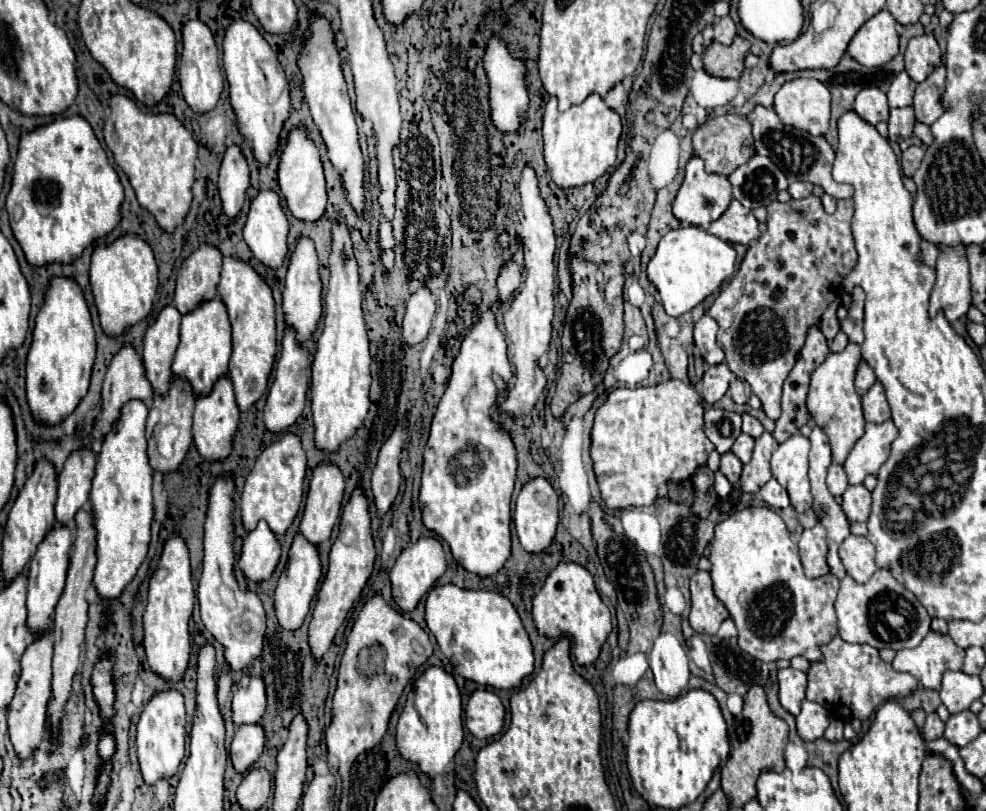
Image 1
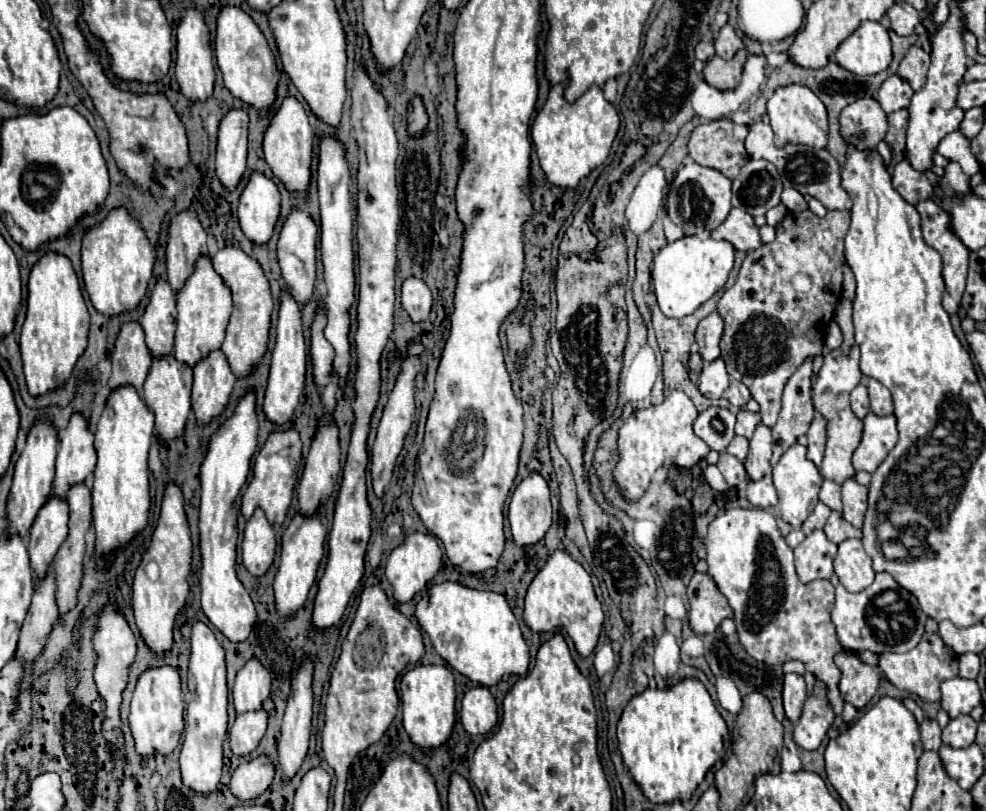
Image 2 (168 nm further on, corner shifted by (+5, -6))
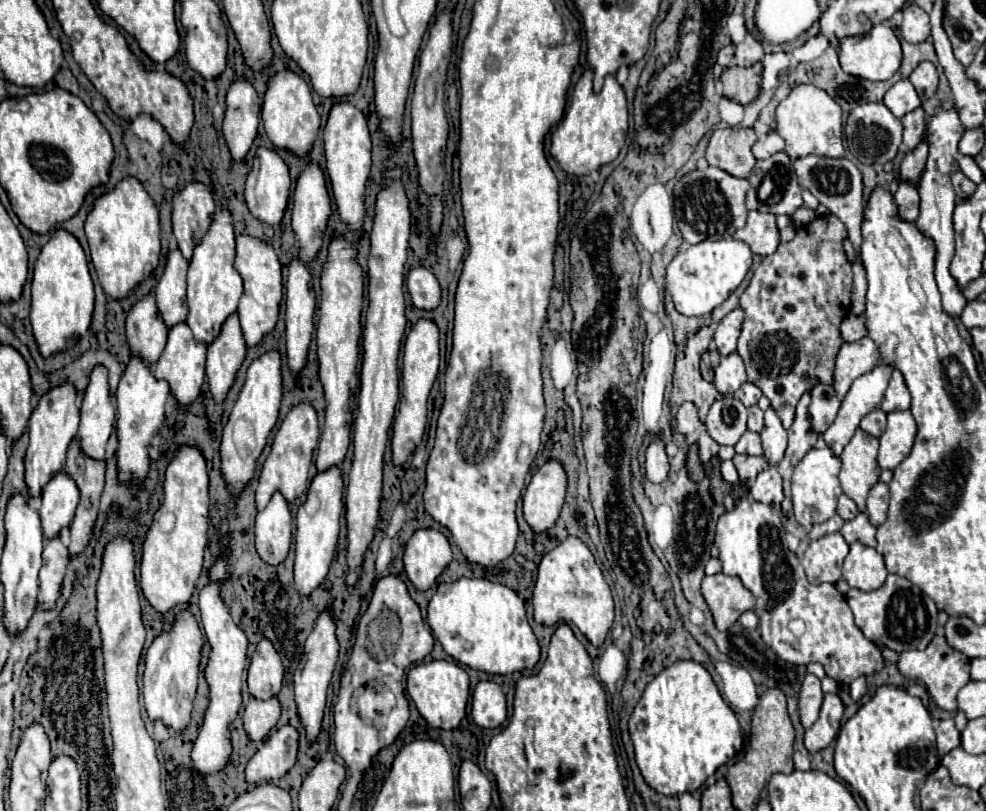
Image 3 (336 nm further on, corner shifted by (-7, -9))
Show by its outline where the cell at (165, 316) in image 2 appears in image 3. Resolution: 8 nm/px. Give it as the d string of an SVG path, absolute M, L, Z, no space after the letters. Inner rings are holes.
M179 250L169 252L165 272L155 288L155 302L165 326L177 326L179 322L187 320L187 260L181 256Z

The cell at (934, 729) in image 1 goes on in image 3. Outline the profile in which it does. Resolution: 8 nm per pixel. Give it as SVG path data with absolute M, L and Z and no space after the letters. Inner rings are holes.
M941 720L935 728L937 732L937 752L939 756L945 756L949 750L957 748L961 744L961 736L953 724L953 720Z

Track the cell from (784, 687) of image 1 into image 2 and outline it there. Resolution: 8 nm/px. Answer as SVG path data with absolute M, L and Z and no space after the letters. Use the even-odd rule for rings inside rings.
M787 673L785 683L783 683L783 705L785 705L785 713L791 723L799 719L805 699L807 699L805 679L797 673Z

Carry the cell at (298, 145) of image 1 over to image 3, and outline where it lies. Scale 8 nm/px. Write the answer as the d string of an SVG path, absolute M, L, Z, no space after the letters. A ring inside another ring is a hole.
M281 72L275 74L269 80L269 88L265 92L265 102L263 102L263 126L265 132L269 136L269 140L273 142L275 148L283 148L291 154L295 154L301 160L307 160L309 152L315 146L317 140L317 132L319 132L319 112L311 100L311 92L307 82L297 76L295 72Z

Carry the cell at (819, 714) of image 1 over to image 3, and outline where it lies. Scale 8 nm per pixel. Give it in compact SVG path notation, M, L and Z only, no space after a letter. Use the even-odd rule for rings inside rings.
M825 694L819 720L809 730L805 730L805 748L809 752L819 752L819 750L827 748L835 740L835 736L841 728L841 718L843 718L841 696Z

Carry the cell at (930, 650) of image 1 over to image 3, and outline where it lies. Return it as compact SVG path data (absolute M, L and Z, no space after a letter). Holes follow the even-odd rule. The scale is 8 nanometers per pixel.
M939 628L939 632L935 634L935 638L931 640L931 644L925 650L911 650L911 652L899 654L897 668L899 668L901 676L905 676L909 680L923 682L929 696L933 698L933 702L941 710L949 710L949 712L957 710L957 700L955 700L957 692L969 682L969 658L947 644L945 634L943 634L941 628Z

